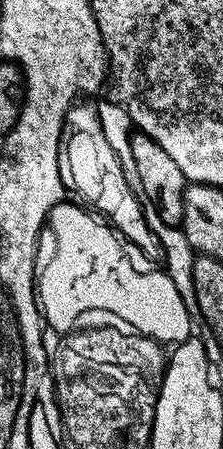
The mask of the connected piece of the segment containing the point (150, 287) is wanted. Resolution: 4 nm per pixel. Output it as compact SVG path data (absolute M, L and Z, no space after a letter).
M64 199L58 202L51 211L47 223L55 239L55 256L47 261L47 289L40 288L37 293L44 322L57 320L71 323L81 313L105 312L121 315L121 319L125 319L131 328L136 329L144 337L152 337L154 341L166 343L171 347L192 336L192 310L181 295L181 291L177 291L177 283L173 283L166 268L159 266L158 269L154 265L156 262L146 257L132 241L126 241L110 221L88 211L82 204L70 205L69 201Z

